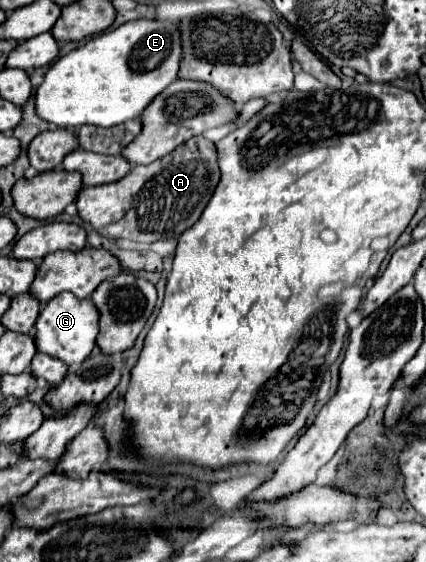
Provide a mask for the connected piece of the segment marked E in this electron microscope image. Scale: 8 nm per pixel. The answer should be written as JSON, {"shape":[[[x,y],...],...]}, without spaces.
{"shape":[[[141,19],[129,21],[113,31],[105,31],[85,45],[69,51],[61,59],[57,59],[45,75],[43,85],[35,91],[35,113],[59,129],[77,129],[81,125],[95,127],[115,127],[129,119],[137,119],[147,103],[159,95],[165,87],[169,87],[177,79],[181,61],[181,37],[177,31],[177,23]]]}

